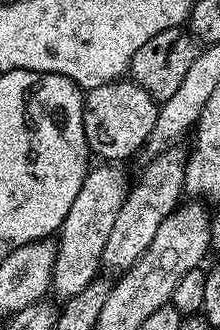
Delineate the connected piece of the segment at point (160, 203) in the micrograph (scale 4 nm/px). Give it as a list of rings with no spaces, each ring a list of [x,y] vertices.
[[[171,146],[162,154],[151,158],[147,169],[139,176],[139,181],[130,185],[125,202],[121,210],[117,210],[117,222],[113,222],[113,231],[109,233],[109,242],[105,242],[103,251],[103,264],[106,267],[126,270],[132,268],[141,258],[141,254],[149,248],[149,242],[153,240],[153,234],[157,234],[157,226],[165,220],[168,214],[174,212],[181,203],[183,188],[187,184],[186,155],[182,156]]]

